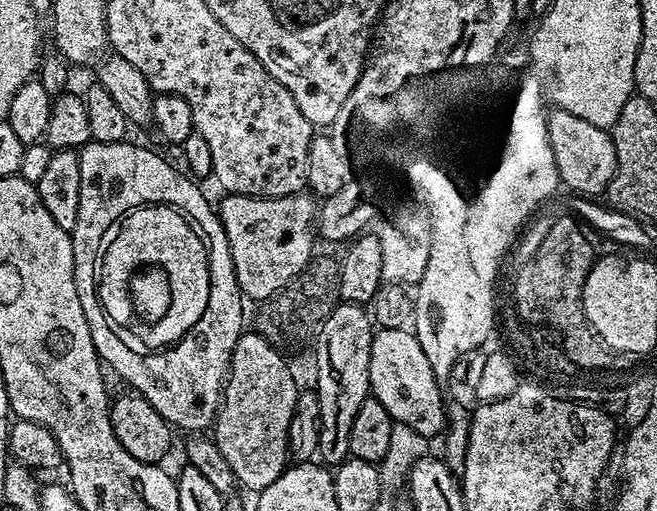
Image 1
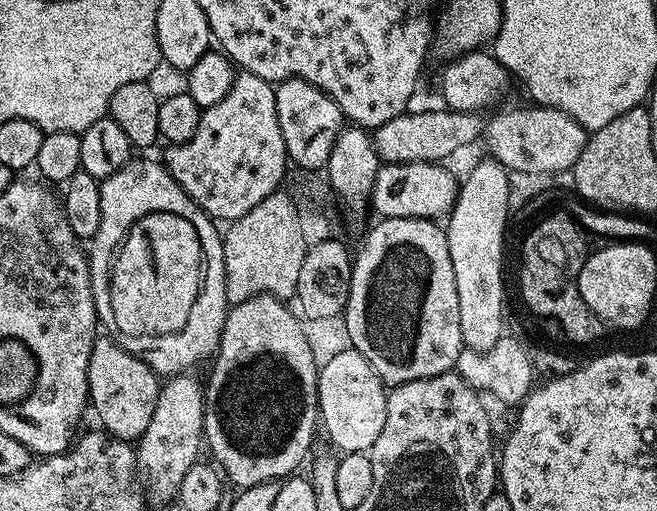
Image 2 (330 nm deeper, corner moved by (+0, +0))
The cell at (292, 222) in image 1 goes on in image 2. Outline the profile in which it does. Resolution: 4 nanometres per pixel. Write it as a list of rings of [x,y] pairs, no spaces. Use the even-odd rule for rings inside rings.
[[[416,112],[398,118],[390,118],[372,133],[372,141],[381,161],[386,164],[413,164],[419,160],[447,161],[447,156],[463,150],[484,135],[485,117],[478,112]]]

